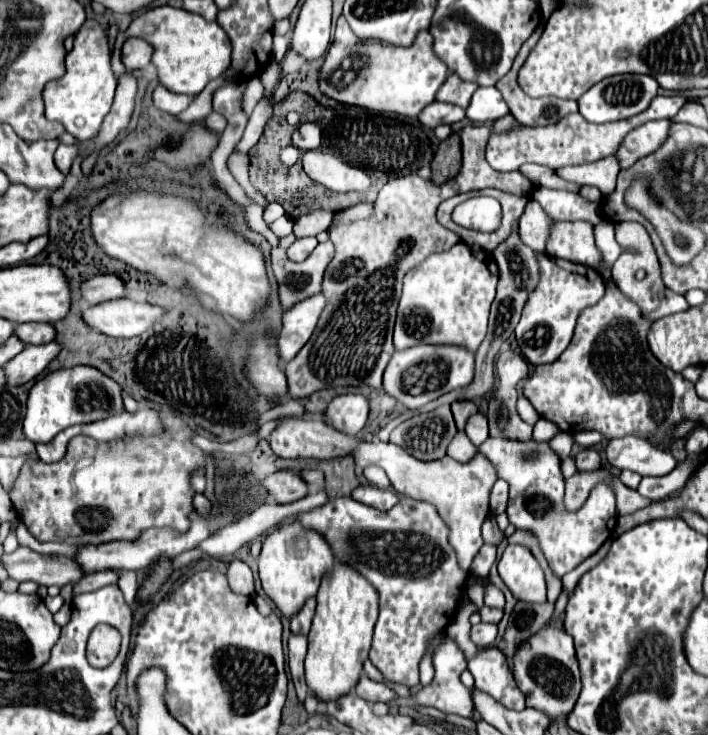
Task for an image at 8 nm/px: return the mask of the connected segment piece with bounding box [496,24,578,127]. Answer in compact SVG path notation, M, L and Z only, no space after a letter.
M541 24L530 39L522 45L520 53L516 55L516 61L512 65L512 69L496 83L496 89L502 93L504 101L510 107L510 113L526 127L542 127L542 125L554 125L560 119L564 119L570 113L578 111L578 103L576 101L564 101L564 99L554 99L554 97L542 97L542 99L532 99L528 97L518 81L516 81L516 73L520 69L520 65L526 61L530 49L534 47L543 32L543 24Z

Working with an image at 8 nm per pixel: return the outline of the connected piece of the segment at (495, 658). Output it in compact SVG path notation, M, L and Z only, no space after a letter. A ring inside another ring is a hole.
M480 649L474 659L468 661L468 671L476 679L476 689L488 693L498 703L502 703L508 709L524 711L524 695L514 683L514 677L508 669L506 657L496 649Z

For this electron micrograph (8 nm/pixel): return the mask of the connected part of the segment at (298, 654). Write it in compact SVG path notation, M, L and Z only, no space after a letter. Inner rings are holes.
M292 633L288 637L288 667L290 667L292 681L296 685L296 693L298 693L300 701L304 701L304 697L308 693L308 685L306 685L306 677L304 677L306 647L308 647L308 639L304 635L294 635Z

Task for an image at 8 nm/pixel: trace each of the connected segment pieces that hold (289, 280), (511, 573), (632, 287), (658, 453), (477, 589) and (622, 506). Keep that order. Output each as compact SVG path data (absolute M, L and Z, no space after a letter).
M280 237L278 247L272 249L272 271L278 279L280 301L284 307L290 307L296 301L320 291L324 271L334 257L332 241L318 243L318 247L302 263L288 261L288 247L290 237Z
M508 545L498 561L498 573L516 599L526 603L546 601L544 571L528 547Z
M616 223L614 227L616 227L616 241L622 247L622 255L618 257L618 261L612 267L612 275L614 275L618 289L624 291L626 295L630 295L640 305L640 309L644 309L644 315L652 321L662 319L672 313L688 311L690 305L684 299L684 295L672 293L670 289L664 287L664 283L660 279L660 265L656 259L656 251L652 247L652 241L650 241L646 229L640 223Z
M636 437L612 439L606 445L606 455L614 467L636 471L642 477L668 475L676 467L676 459L670 451Z
M474 583L474 585L470 585L470 589L468 589L468 599L472 601L472 603L476 603L478 607L482 607L484 605L484 585L482 583Z
M614 479L616 485L616 497L618 497L618 513L620 515L628 515L636 509L642 509L644 505L650 503L650 499L644 499L638 491L628 489L626 485L622 485L618 479Z

